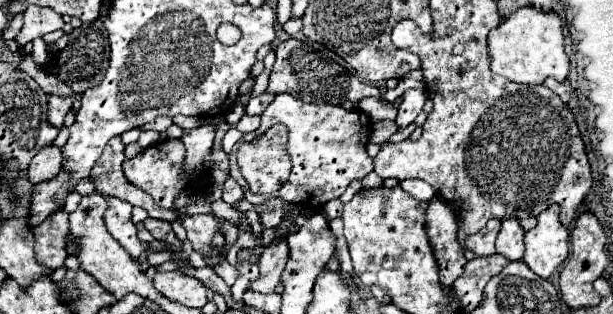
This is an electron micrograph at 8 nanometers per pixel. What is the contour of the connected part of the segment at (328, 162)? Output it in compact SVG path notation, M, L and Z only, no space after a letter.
M276 94L276 98L268 104L268 108L262 114L262 124L260 124L258 132L266 132L272 124L278 124L278 122L286 124L290 130L286 150L292 160L292 172L290 172L290 178L286 180L286 184L278 190L278 194L272 194L272 198L280 196L290 204L300 204L304 208L316 210L316 208L324 206L328 200L342 196L352 180L364 178L366 174L370 174L374 170L372 158L366 154L366 144L368 144L370 126L372 126L372 120L366 112L362 112L358 108L344 110L342 106L334 106L334 104L310 104L310 102L292 98L290 94Z

